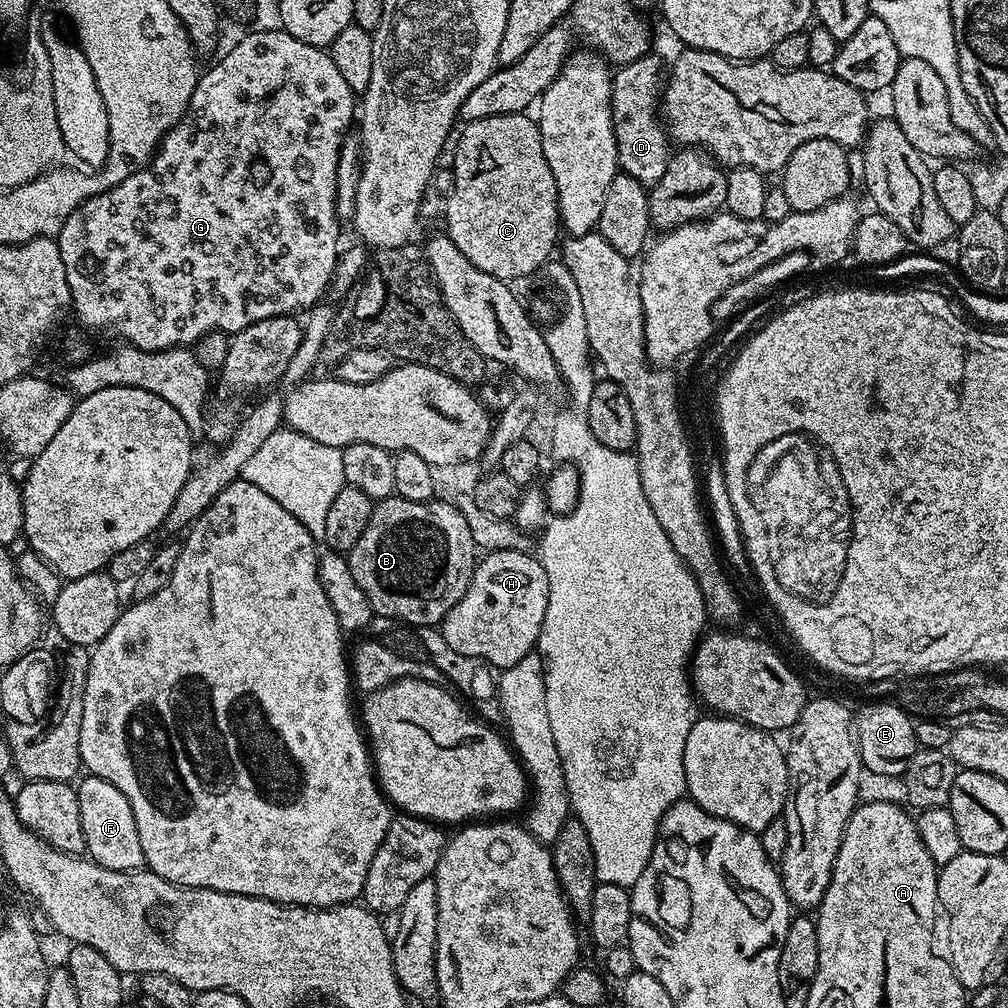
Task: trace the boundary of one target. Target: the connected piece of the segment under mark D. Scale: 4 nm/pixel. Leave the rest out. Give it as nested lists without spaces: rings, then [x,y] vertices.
[[[655,54],[638,58],[629,64],[621,64],[612,72],[612,133],[616,139],[616,159],[619,171],[626,176],[634,177],[639,184],[651,190],[666,174],[670,155],[670,141],[667,131],[658,115],[658,105],[662,100],[662,85],[666,80],[666,64]]]

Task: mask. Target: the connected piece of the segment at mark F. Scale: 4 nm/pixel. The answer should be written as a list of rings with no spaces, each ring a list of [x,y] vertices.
[[[85,775],[79,783],[75,789],[87,855],[96,864],[110,870],[134,872],[143,869],[142,842],[138,842],[138,826],[134,822],[134,810],[130,802],[113,784],[97,776]]]

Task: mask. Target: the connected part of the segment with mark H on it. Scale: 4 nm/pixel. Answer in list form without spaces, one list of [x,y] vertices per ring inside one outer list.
[[[506,549],[504,552],[489,551],[477,563],[476,573],[472,576],[466,594],[462,594],[459,602],[444,615],[439,629],[453,650],[458,650],[458,654],[472,656],[485,665],[493,664],[496,670],[503,670],[522,662],[522,658],[529,656],[539,645],[542,622],[546,618],[547,601],[546,570],[535,555],[515,552],[512,549]]]

